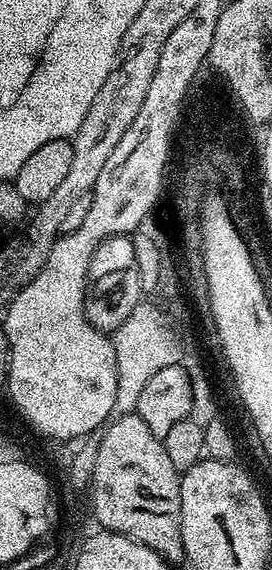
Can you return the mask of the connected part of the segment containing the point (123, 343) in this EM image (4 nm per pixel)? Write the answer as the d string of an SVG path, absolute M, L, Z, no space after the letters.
M142 302L127 314L127 322L111 333L115 346L115 366L117 367L117 389L115 390L115 409L118 413L129 414L139 402L139 394L147 387L147 381L163 366L171 366L175 362L175 346L173 334L164 316L153 304Z

